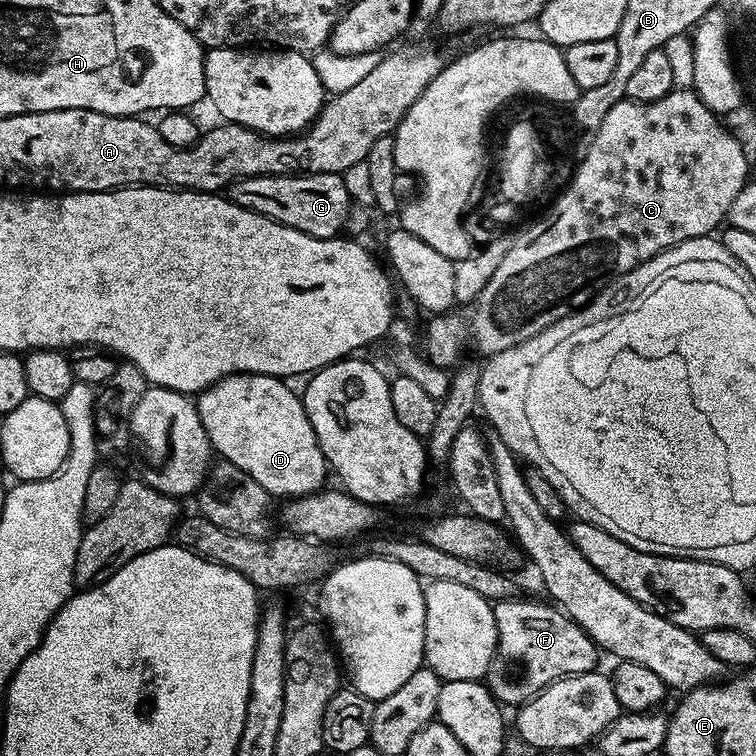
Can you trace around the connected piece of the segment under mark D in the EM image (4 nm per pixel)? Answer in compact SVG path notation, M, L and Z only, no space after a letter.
M257 372L237 374L211 384L199 393L195 401L215 455L221 461L238 466L238 470L254 478L254 482L258 482L258 486L266 489L273 498L309 496L311 492L321 491L325 487L324 479L330 476L328 461L324 458L324 451L320 448L316 432L306 414L303 399L297 389L295 392L288 384L291 383L278 376L263 376Z

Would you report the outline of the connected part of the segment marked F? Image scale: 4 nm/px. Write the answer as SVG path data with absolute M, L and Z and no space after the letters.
M520 599L497 600L492 604L496 623L496 657L488 669L486 683L489 692L504 706L526 704L546 686L550 686L555 680L561 680L564 676L595 672L599 665L596 663L599 662L600 656L602 657L601 649L597 648L596 643L559 608L548 602L539 604L536 600Z

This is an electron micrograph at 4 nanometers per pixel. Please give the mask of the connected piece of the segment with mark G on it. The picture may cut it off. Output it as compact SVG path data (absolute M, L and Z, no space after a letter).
M335 172L334 174L310 174L309 176L251 176L245 180L238 180L230 188L230 199L238 206L248 208L251 212L262 214L271 220L277 220L279 224L290 226L294 230L302 230L302 234L310 234L314 238L322 238L323 240L330 240L339 237L345 231L345 224L347 223L348 211L352 208L354 200L348 197L348 184L341 173Z

